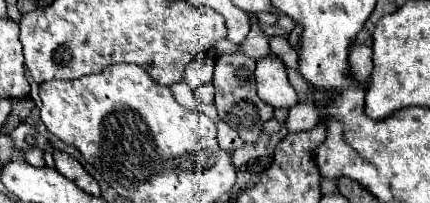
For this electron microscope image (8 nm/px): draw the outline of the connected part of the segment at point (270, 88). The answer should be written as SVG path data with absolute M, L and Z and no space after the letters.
M276 54L258 60L256 66L258 98L272 108L292 108L298 102L296 90L290 86L286 68Z

